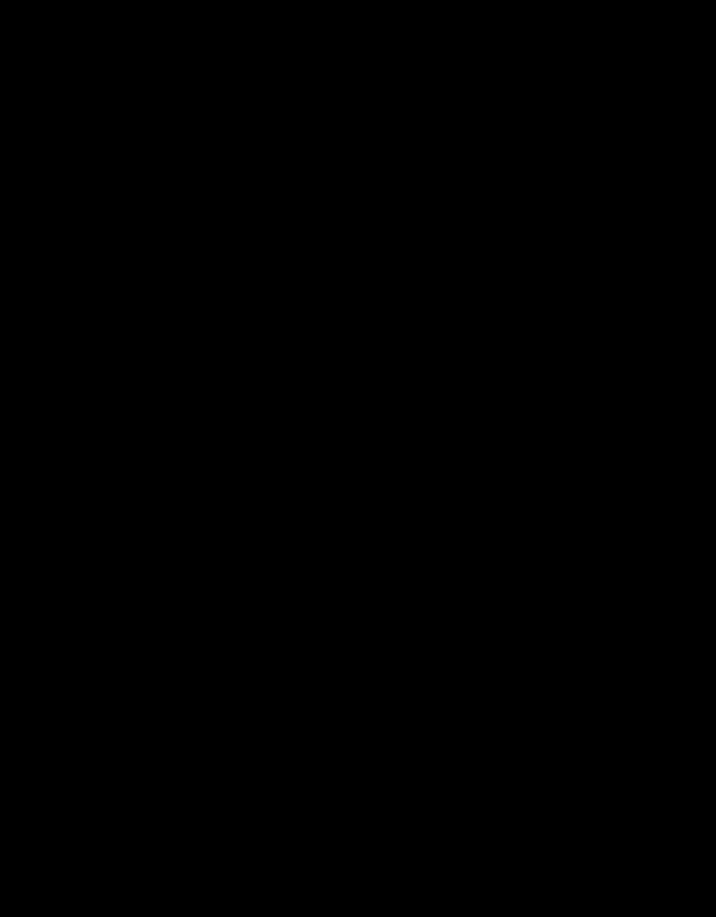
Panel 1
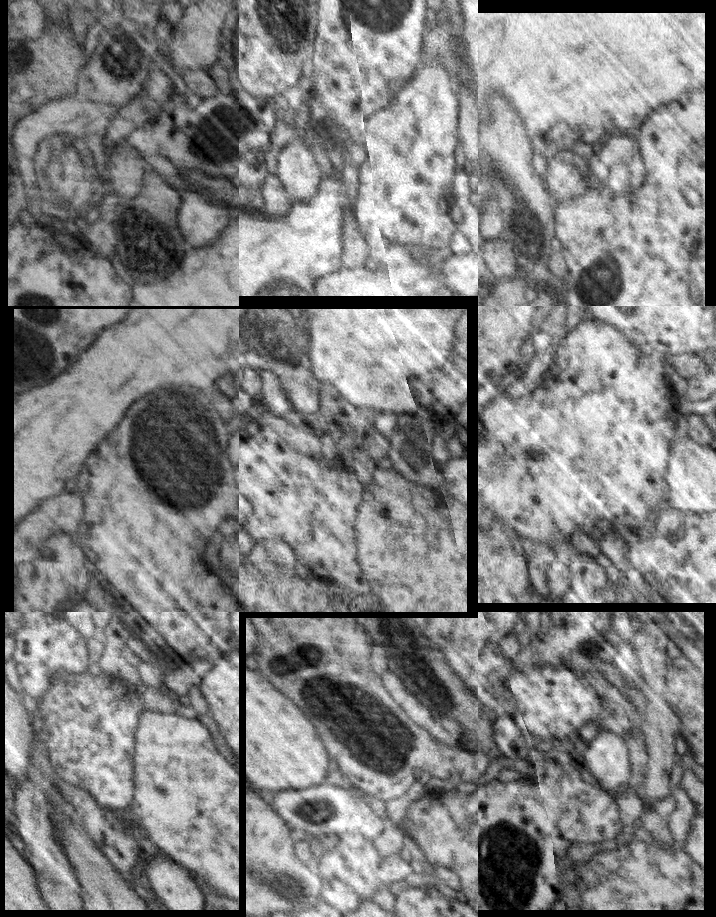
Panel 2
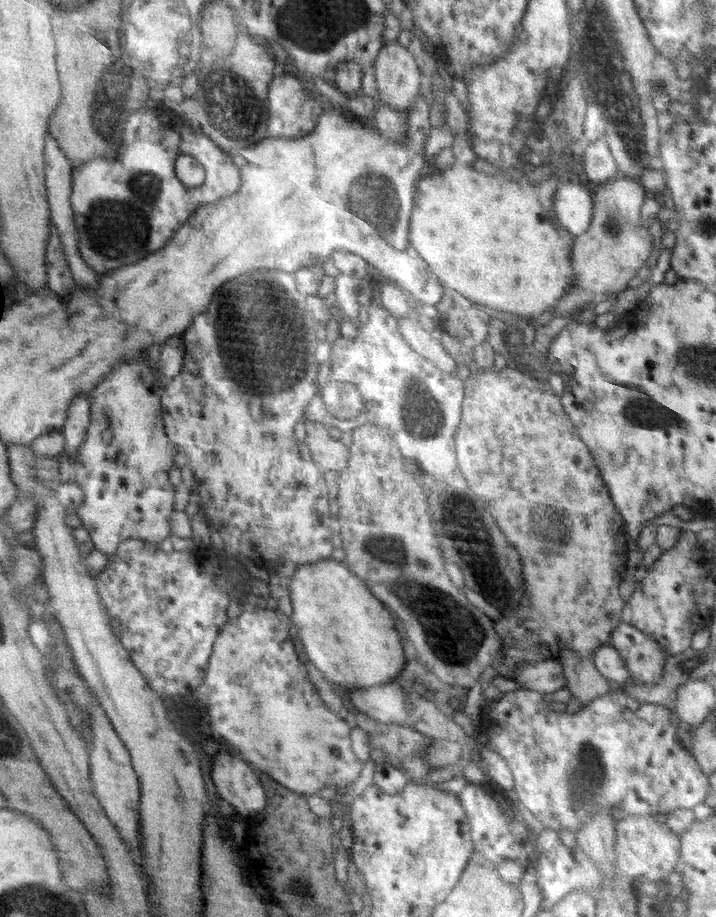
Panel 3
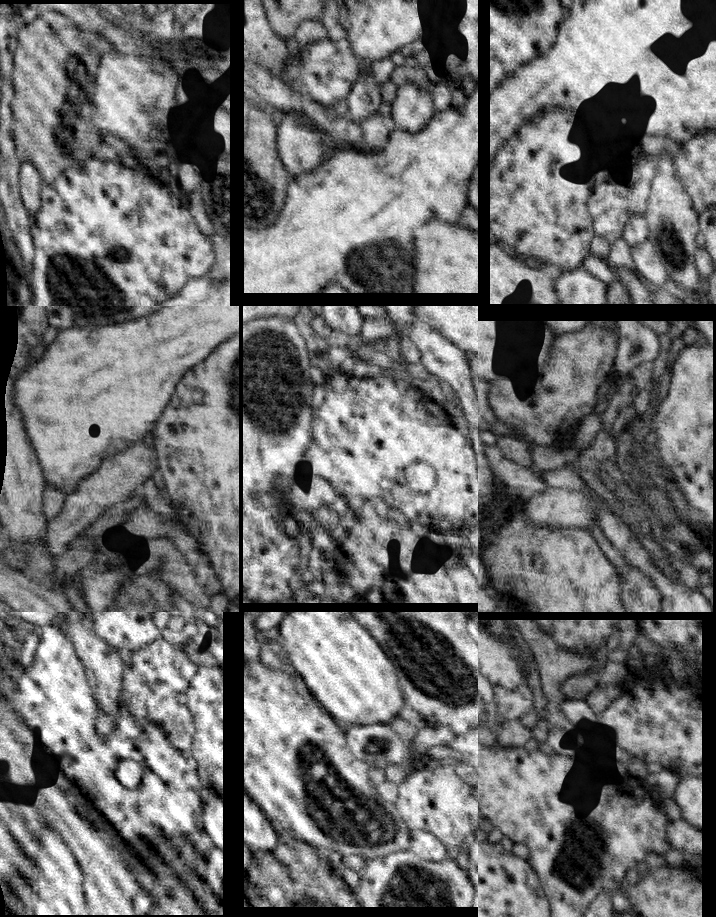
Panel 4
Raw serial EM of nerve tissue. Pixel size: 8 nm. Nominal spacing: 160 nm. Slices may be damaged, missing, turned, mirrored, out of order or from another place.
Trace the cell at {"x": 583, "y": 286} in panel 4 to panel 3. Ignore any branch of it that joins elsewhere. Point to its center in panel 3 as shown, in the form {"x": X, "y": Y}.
{"x": 574, "y": 204}

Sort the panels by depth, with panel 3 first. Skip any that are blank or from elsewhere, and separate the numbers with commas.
3, 2, 4

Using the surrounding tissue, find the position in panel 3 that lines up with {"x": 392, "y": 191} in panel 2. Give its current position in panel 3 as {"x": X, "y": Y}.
{"x": 491, "y": 125}

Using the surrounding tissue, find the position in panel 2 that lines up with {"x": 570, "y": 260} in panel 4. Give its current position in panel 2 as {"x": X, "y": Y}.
{"x": 443, "y": 254}

